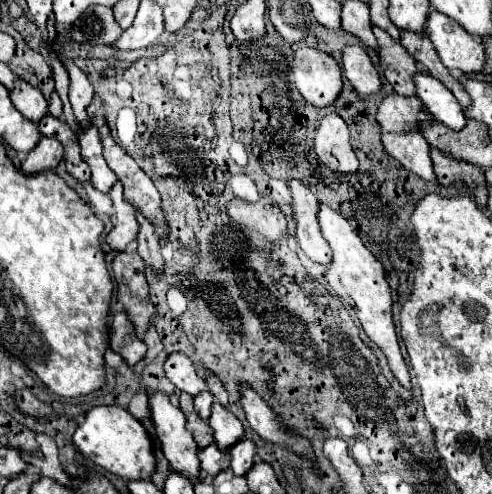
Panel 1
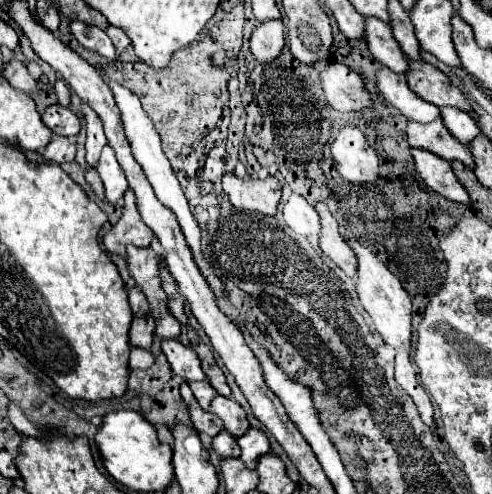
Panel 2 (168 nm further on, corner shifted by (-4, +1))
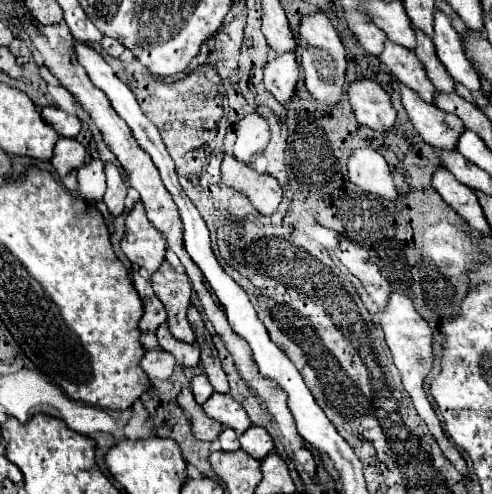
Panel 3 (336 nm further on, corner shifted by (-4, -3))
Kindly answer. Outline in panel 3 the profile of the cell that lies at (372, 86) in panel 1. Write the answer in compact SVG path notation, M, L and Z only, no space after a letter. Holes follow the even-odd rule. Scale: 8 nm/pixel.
M400 87L400 91L404 109L408 111L408 117L422 139L432 147L440 147L442 151L456 151L456 143L464 131L464 123L456 115L448 115L446 111L424 103L412 89Z

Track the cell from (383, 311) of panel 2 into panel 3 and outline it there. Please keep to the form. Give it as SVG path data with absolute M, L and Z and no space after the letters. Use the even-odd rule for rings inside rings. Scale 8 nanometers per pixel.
M392 293L392 299L386 307L386 311L382 311L382 321L380 321L382 329L384 329L384 335L386 335L386 343L392 351L392 357L394 357L394 365L398 367L400 375L402 375L402 383L406 387L406 391L410 393L412 401L414 401L414 407L418 411L418 415L426 421L430 433L434 435L434 439L438 441L442 453L446 455L448 461L452 461L452 465L456 467L456 471L464 477L468 477L468 467L466 467L466 461L462 459L462 455L458 453L458 449L448 441L446 433L442 431L440 427L440 421L434 413L434 407L432 403L428 401L426 397L426 391L424 391L424 381L426 381L426 375L432 371L432 363L434 363L434 333L430 329L430 325L418 315L418 311L414 309L412 301L406 297L406 295L400 295L400 293Z

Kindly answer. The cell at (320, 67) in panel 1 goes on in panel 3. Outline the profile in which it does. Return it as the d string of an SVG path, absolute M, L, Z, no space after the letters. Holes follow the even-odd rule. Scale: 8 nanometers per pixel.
M356 81L348 87L348 99L360 125L374 131L390 131L396 121L396 109L390 95L374 81Z

